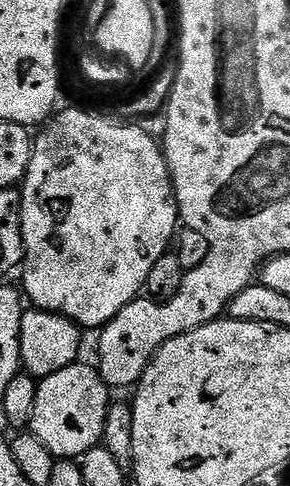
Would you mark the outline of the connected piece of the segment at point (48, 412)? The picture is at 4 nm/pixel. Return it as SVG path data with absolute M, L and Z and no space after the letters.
M77 363L70 367L62 367L62 371L54 371L54 375L43 378L38 384L38 399L34 399L34 419L30 431L57 459L79 459L90 450L97 448L104 439L110 390L100 377L99 368L92 366L91 369L84 364Z

